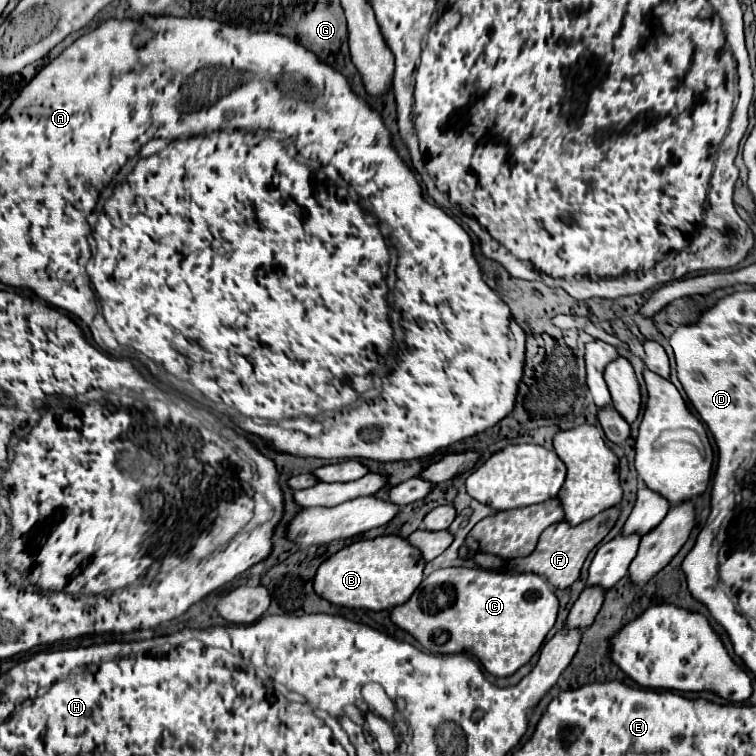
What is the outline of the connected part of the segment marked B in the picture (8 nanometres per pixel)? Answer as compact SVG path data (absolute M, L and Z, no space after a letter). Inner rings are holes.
M380 535L376 539L356 541L330 555L316 571L314 591L326 601L350 607L384 611L406 603L422 583L426 561L420 551L398 535Z

